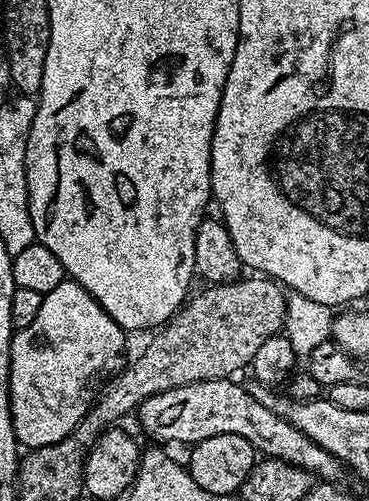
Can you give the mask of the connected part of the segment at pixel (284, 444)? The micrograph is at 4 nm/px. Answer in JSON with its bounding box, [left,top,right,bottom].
[135,378,343,484]

